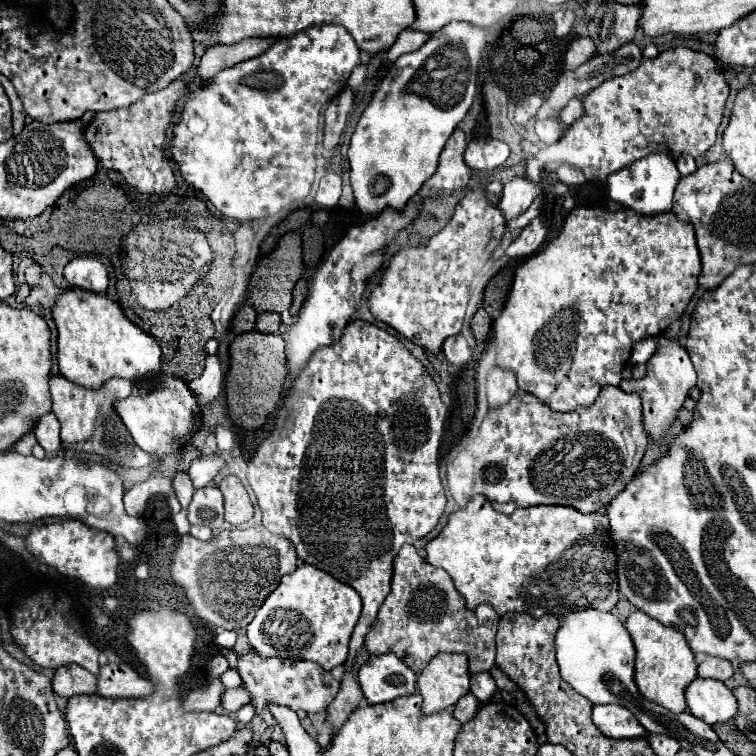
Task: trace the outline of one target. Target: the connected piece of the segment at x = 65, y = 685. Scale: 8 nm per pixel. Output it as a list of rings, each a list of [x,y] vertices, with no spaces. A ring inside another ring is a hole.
[[[68,664],[68,666],[60,666],[56,670],[52,688],[54,688],[54,694],[58,694],[66,700],[70,700],[74,696],[84,696],[84,694],[88,696],[88,694],[96,694],[96,678],[82,666]]]

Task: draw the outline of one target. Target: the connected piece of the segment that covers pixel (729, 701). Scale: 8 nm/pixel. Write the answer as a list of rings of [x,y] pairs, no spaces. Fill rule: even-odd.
[[[696,678],[686,690],[686,700],[690,714],[710,726],[728,722],[738,710],[738,700],[734,698],[732,690],[718,680]]]

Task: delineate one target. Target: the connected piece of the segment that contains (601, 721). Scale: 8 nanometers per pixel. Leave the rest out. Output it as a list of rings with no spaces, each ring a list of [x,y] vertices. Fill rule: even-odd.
[[[618,704],[594,706],[592,720],[610,738],[642,738],[646,734],[638,720],[634,720],[634,714]]]

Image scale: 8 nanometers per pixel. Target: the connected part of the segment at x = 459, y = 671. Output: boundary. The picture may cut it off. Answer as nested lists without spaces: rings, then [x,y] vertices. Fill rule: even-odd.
[[[438,654],[418,676],[418,690],[424,698],[422,712],[434,714],[456,704],[470,690],[468,656]]]

